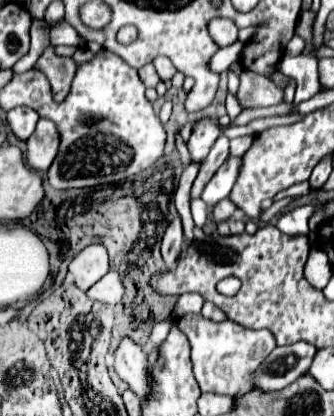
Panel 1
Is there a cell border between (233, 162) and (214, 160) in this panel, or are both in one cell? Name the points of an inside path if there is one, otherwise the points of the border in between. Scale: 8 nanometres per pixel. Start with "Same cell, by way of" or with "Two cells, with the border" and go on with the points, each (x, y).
Two cells, with the border (201, 198), (207, 183), (211, 181), (212, 176), (215, 175), (219, 167), (225, 163), (229, 156)

